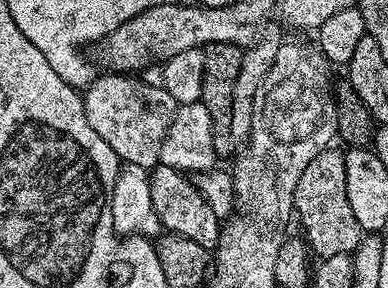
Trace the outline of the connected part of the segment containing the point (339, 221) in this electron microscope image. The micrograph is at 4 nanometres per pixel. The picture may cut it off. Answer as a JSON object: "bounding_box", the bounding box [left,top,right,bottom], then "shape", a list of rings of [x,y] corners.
{"bounding_box":[294,153,364,260],"shape":[[[330,153],[317,155],[308,161],[308,169],[300,173],[300,185],[296,185],[294,194],[294,211],[296,219],[302,222],[301,234],[306,246],[319,260],[337,255],[350,255],[364,238],[362,226],[348,205],[348,193],[344,185],[344,169],[341,162],[333,159]]]}

